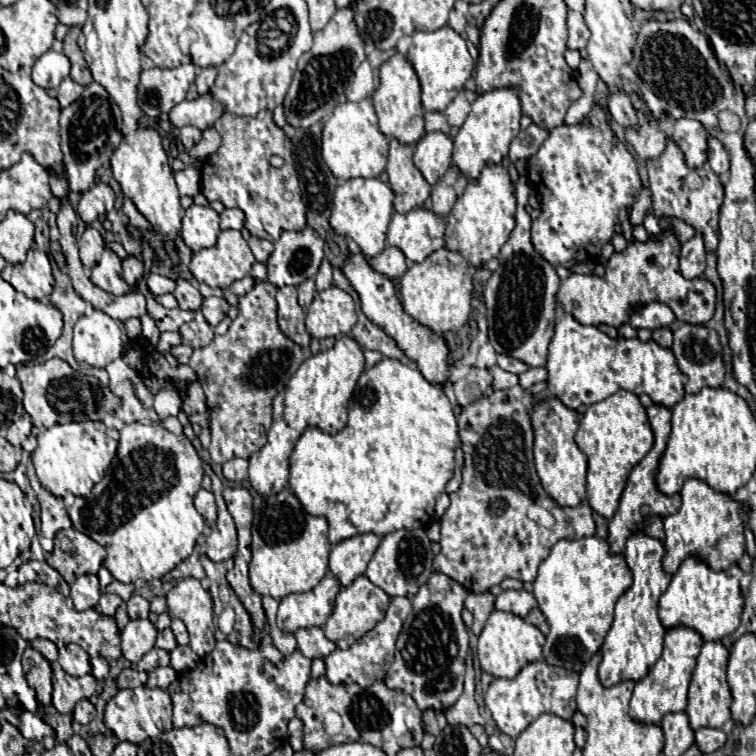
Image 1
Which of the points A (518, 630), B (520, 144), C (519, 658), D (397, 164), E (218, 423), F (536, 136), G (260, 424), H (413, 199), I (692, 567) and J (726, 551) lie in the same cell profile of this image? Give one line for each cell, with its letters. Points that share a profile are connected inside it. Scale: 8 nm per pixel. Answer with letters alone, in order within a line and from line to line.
A C
B F
D H
E G
I
J

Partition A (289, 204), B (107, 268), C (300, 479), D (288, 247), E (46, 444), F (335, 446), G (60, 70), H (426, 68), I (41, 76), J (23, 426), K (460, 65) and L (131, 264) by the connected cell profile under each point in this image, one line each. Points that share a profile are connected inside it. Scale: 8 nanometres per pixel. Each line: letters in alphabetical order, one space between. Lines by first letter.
A
B
C F
D
E
G I
H K
J
L

